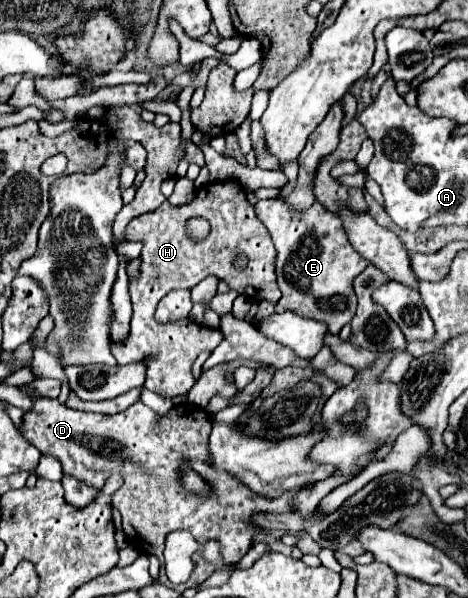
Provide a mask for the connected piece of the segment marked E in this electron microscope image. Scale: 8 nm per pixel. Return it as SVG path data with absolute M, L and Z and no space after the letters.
M260 200L254 204L254 210L260 218L260 222L266 226L268 234L272 236L272 242L276 246L276 276L278 276L278 286L282 290L282 298L276 304L278 312L292 310L294 314L302 318L312 318L316 322L326 322L330 324L330 332L338 334L342 326L350 324L354 318L356 310L356 294L352 290L352 280L370 264L366 258L362 258L348 242L344 234L344 226L340 218L326 210L320 202L314 202L312 208L306 212L292 212L288 206L280 200Z

